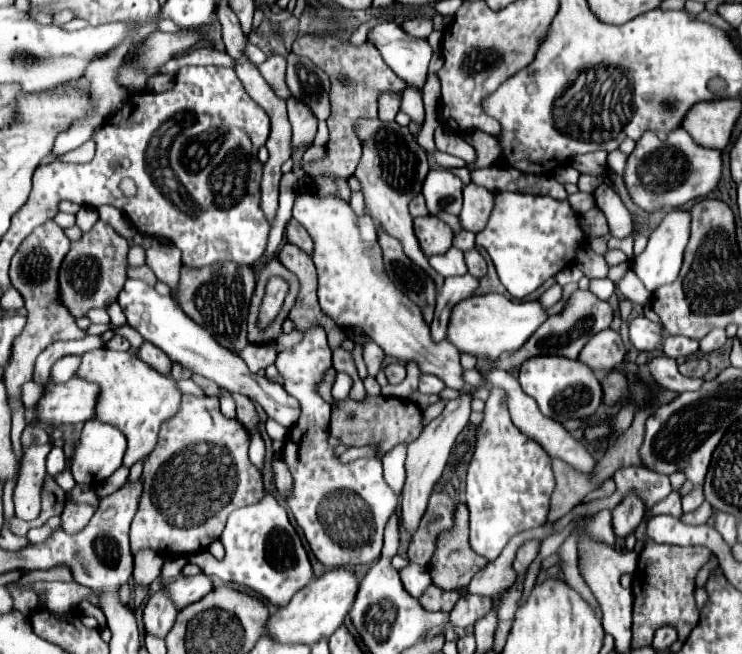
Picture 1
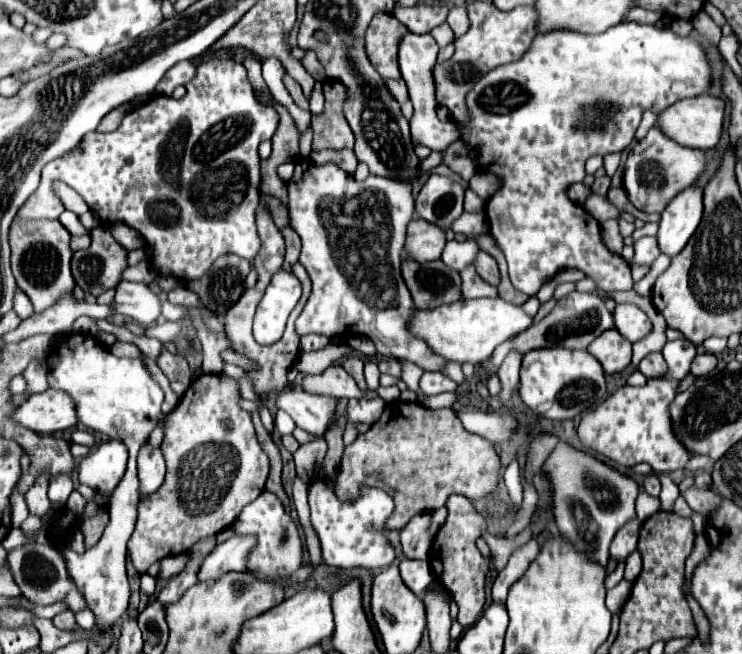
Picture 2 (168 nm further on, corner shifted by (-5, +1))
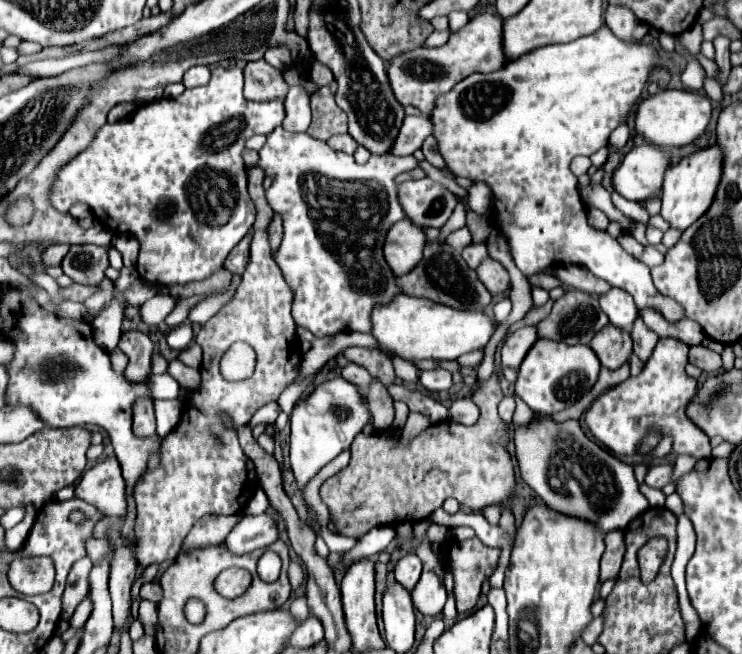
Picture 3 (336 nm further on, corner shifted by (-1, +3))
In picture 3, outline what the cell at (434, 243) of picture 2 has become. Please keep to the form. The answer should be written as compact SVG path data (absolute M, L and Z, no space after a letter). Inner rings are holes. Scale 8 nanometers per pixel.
M408 218L396 222L388 230L384 242L384 258L392 268L394 276L402 276L410 272L420 262L424 244L426 244L426 236L422 228L414 226Z

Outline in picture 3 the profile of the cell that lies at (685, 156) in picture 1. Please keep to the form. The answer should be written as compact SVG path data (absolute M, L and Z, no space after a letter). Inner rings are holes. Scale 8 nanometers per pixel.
M654 144L632 148L612 174L612 188L626 200L640 202L662 186L670 156Z

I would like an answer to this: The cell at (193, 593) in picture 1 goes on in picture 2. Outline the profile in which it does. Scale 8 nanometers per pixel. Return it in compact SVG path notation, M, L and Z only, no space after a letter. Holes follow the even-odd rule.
M232 536L218 548L214 548L202 562L198 570L198 582L216 582L228 572L244 570L244 554L252 546L252 538Z

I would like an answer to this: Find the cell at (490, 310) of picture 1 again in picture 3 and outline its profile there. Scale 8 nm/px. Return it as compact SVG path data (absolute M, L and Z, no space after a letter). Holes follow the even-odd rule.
M396 294L388 304L378 304L372 310L372 336L380 350L386 350L408 362L416 360L456 360L466 352L488 344L496 330L496 320L480 310L454 310L426 298Z

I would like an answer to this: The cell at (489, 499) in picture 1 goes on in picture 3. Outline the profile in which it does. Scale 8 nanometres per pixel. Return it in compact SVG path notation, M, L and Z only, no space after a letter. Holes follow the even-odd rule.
M524 326L518 328L516 332L508 334L502 350L500 350L500 358L504 366L512 366L518 368L520 362L524 360L526 352L532 348L532 344L538 340L538 330L536 326Z

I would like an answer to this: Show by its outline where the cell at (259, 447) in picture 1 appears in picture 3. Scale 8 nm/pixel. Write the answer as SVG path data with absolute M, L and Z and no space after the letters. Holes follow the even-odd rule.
M258 490L252 500L248 502L248 506L244 508L244 514L264 514L268 510L268 498L262 490Z

